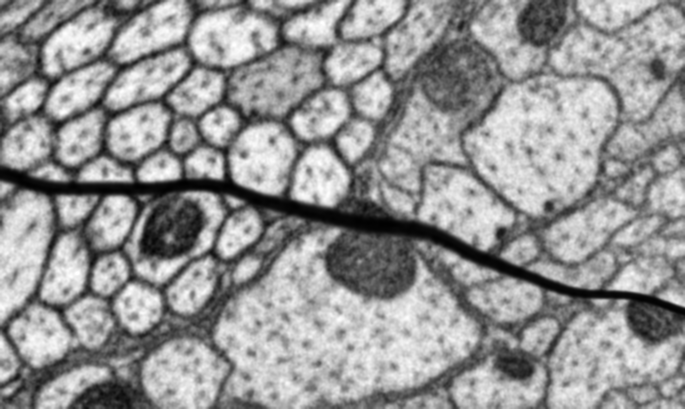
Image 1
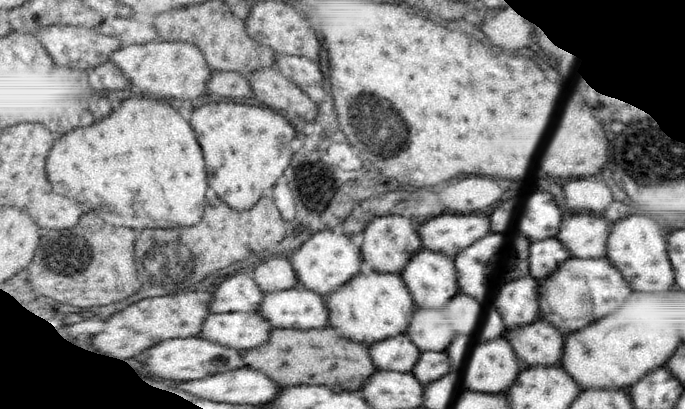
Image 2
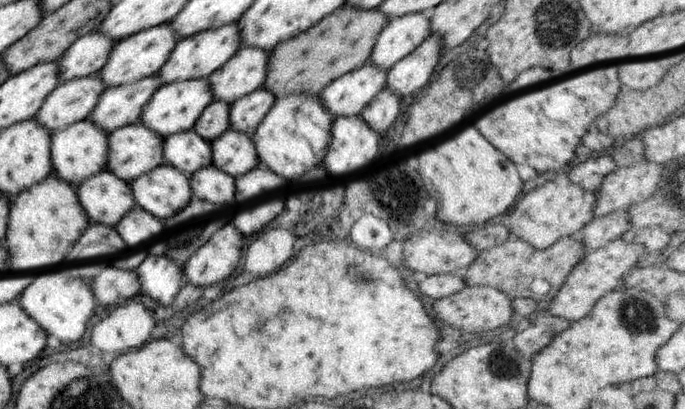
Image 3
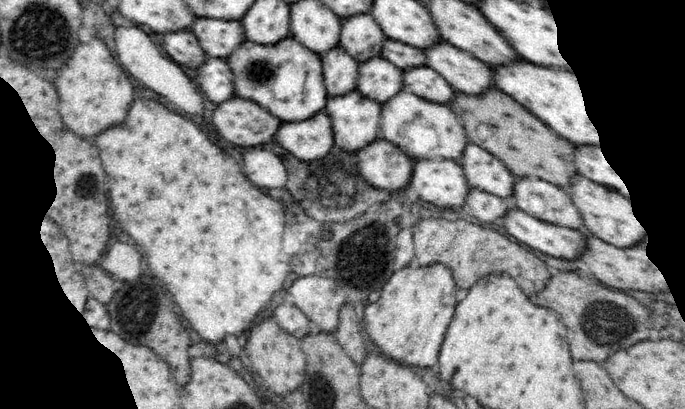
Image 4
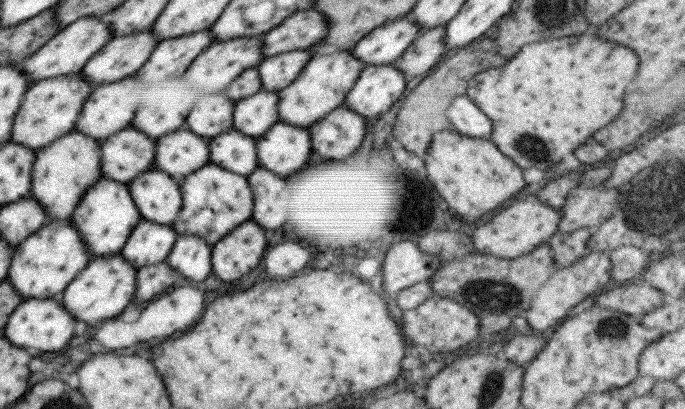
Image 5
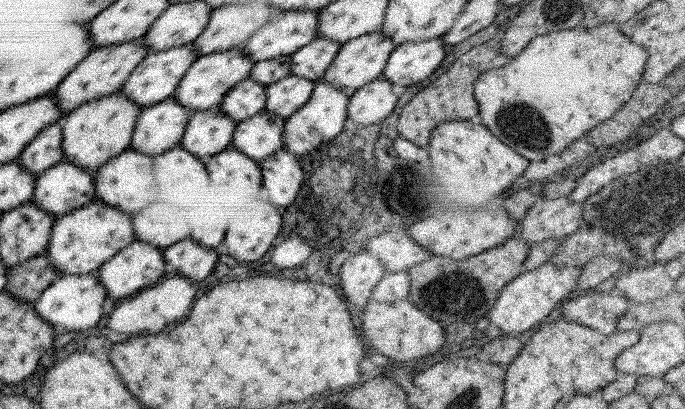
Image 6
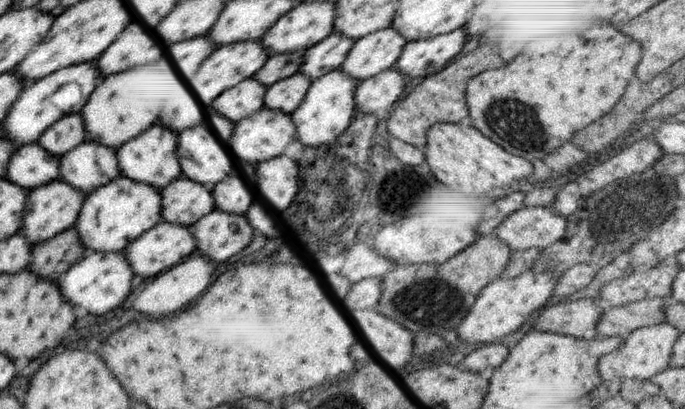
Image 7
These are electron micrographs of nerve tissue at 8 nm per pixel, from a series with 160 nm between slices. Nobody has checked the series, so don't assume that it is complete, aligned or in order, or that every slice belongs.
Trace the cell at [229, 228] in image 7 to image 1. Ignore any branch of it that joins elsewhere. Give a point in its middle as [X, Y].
[93, 319]

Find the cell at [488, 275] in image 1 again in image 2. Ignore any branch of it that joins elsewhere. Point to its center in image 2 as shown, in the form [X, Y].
[302, 70]

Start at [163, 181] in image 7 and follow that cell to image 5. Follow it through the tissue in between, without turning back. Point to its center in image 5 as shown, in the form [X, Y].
[107, 214]

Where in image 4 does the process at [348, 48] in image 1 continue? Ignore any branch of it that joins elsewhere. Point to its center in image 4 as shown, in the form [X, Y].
[536, 198]

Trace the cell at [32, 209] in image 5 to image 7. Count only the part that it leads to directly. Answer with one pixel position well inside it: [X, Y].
[88, 167]

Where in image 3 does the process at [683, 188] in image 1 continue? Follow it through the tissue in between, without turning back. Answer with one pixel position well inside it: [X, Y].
[624, 188]

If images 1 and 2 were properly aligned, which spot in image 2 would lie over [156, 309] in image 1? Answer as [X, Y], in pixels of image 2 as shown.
[544, 202]

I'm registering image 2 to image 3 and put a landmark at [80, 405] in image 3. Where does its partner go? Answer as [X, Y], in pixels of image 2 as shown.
[659, 165]

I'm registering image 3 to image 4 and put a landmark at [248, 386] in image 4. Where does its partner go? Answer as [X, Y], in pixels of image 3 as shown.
[472, 348]

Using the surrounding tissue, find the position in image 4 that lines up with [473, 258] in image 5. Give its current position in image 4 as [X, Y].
[342, 346]

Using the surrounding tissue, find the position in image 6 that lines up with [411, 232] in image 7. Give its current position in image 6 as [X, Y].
[419, 225]

